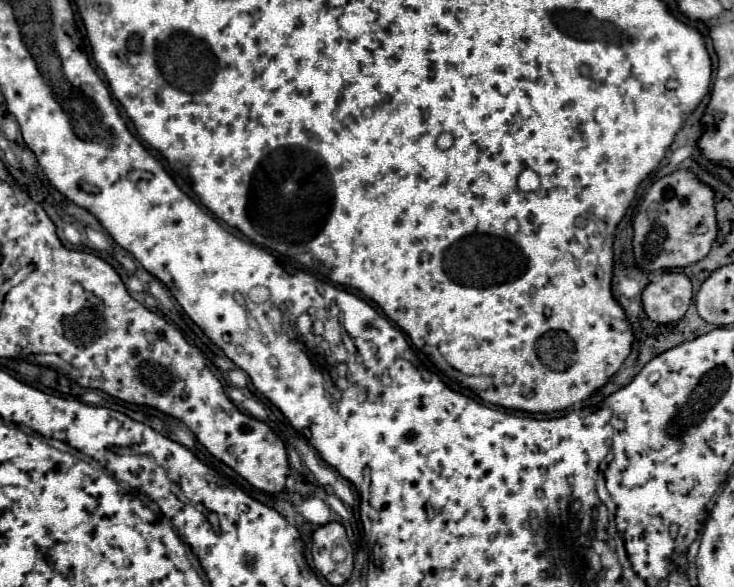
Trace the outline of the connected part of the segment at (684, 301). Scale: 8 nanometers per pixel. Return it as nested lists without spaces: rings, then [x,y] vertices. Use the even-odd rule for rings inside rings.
[[[664,272],[660,280],[644,288],[642,302],[650,320],[660,324],[676,322],[692,302],[692,282],[682,272]]]

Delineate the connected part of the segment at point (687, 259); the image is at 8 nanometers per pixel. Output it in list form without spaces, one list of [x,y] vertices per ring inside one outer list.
[[[676,170],[656,180],[634,218],[632,248],[638,268],[644,272],[672,270],[702,260],[710,252],[718,232],[714,198],[714,188],[700,182],[700,178],[690,170]]]

